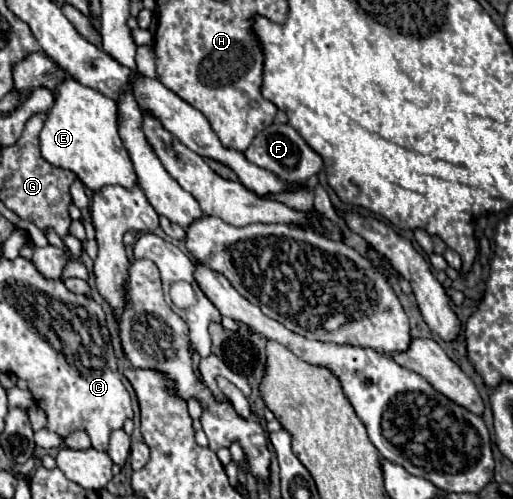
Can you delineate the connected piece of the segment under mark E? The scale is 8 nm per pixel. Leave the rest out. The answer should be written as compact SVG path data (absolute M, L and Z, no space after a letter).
M65 78L57 88L55 102L47 112L47 120L39 134L39 146L41 156L49 164L71 170L93 192L109 184L119 184L125 188L137 184L133 164L117 132L115 102L73 78Z

